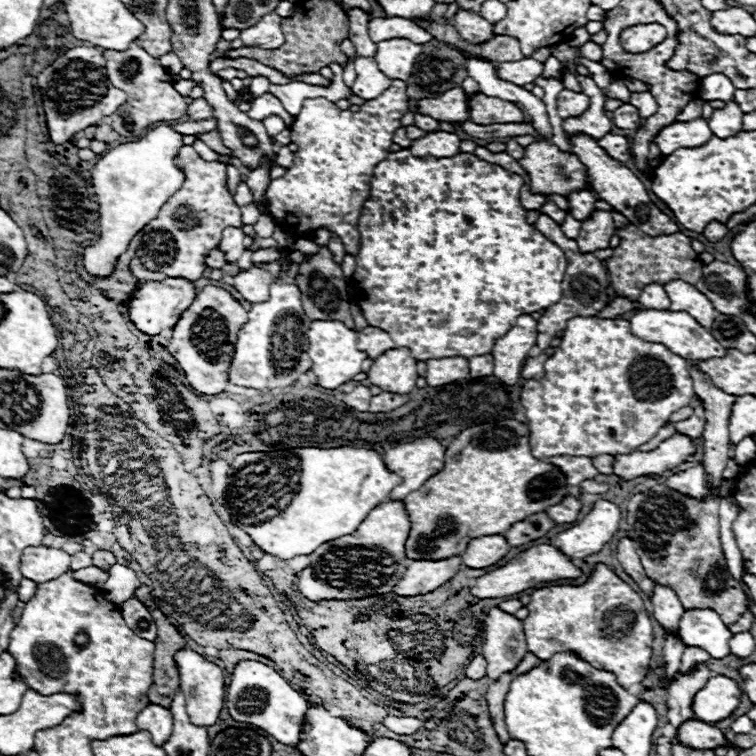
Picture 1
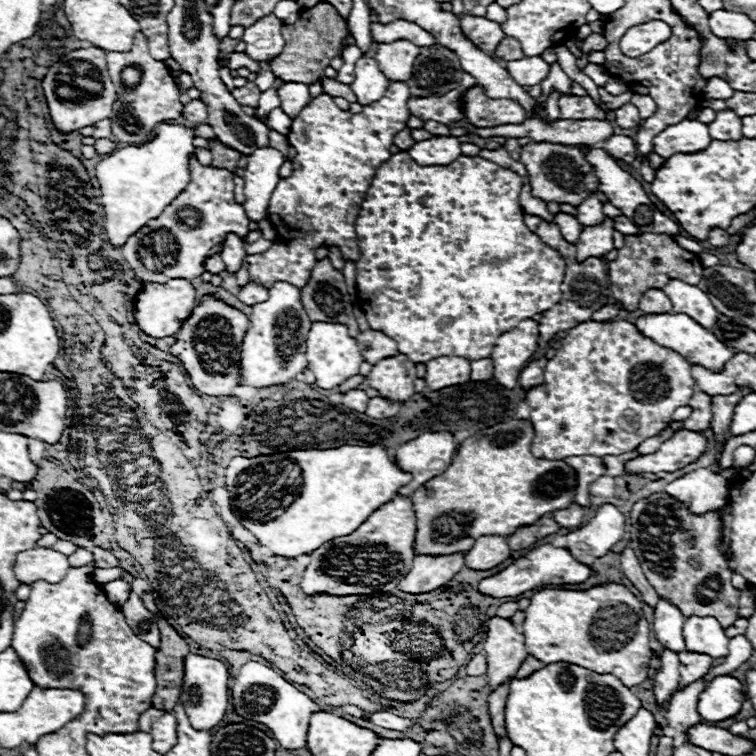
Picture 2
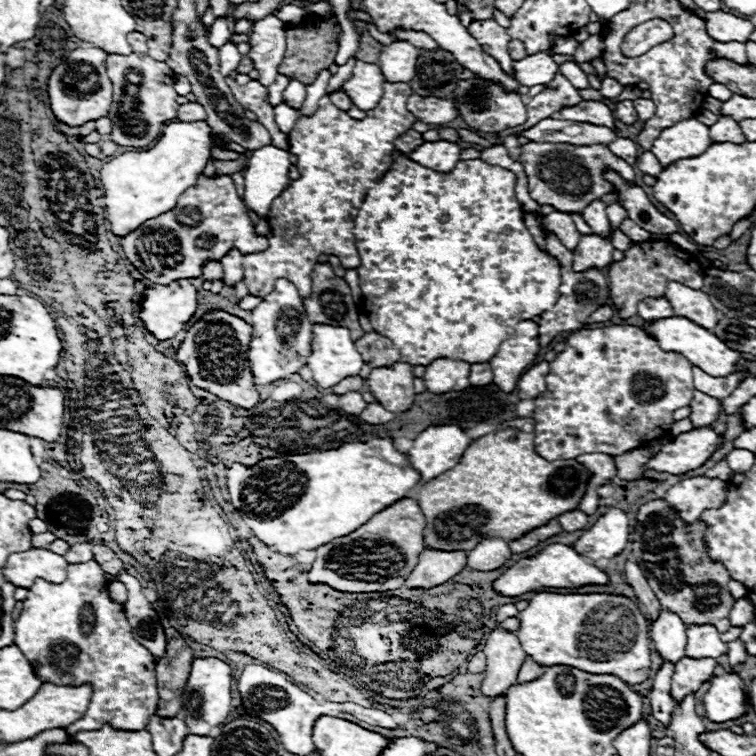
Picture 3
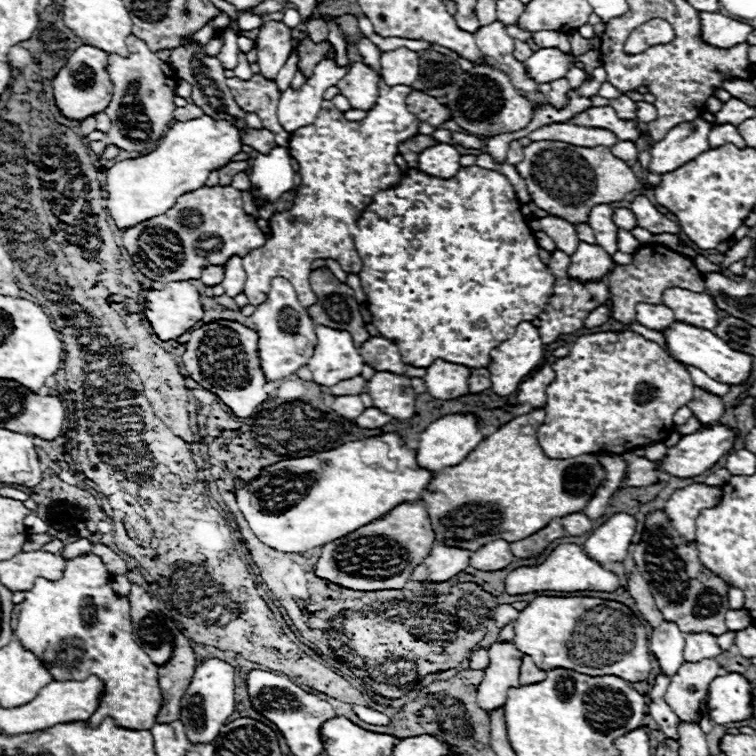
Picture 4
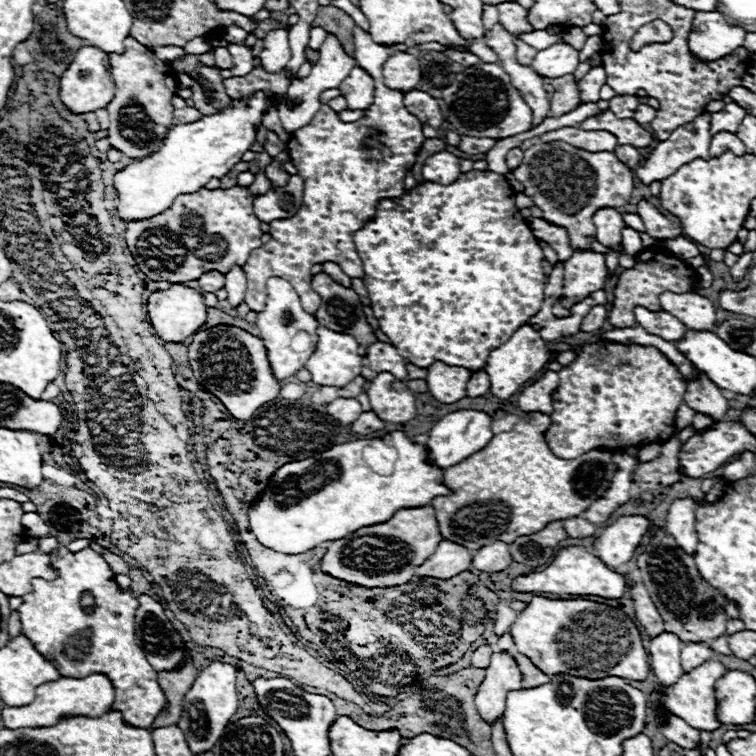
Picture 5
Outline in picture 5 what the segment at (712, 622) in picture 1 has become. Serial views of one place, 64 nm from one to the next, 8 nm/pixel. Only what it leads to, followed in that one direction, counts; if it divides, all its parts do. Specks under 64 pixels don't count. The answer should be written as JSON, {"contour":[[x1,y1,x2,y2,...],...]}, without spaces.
{"contour":[[692,642,692,644,686,644,682,648,682,656,680,656,680,662,682,662,682,670,688,672,692,668,696,668,698,664,702,664,704,660,710,660,714,656,714,650,710,648,710,644,706,642]]}

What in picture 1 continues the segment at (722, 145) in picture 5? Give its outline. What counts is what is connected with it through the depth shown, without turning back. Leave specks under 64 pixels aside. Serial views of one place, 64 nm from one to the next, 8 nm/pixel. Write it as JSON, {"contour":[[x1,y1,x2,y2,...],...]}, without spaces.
{"contour":[[728,102,724,108,712,112,712,116,708,118,708,124,718,138,728,138,742,130,742,116,744,114,740,112,740,106]]}

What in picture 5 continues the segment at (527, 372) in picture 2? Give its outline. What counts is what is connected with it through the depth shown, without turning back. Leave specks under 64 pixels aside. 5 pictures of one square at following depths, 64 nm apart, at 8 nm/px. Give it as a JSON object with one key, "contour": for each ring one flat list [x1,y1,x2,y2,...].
{"contour":[[546,370,542,378,528,384,518,396,518,406,522,412,544,412,552,414,552,398,550,392,558,386,558,374,554,370]]}

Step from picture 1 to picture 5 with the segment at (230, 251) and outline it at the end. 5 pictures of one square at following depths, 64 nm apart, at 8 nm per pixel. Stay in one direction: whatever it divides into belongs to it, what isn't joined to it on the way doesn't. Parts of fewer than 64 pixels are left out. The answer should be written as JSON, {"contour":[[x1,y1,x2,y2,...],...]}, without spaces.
{"contour":[[236,266,236,268,232,268,232,270,226,274,224,290,228,292,228,302,230,302,232,306,238,306,238,304,244,300,246,276,244,276,242,266]]}

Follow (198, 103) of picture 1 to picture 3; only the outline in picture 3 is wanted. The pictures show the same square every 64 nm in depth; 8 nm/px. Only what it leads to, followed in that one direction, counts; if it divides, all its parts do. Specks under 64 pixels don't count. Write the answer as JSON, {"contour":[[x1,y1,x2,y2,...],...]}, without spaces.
{"contour":[[188,102,182,104,178,108,178,120,182,122,198,122,198,120,206,120,206,112,198,102]]}

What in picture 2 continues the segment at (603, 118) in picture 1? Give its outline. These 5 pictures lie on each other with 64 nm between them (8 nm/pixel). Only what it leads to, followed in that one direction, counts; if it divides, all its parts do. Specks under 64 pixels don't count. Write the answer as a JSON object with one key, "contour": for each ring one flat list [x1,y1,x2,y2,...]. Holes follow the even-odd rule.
{"contour":[[564,45,555,46,553,50,557,55,557,62,560,64,560,68,568,74,568,78,574,80,574,82,578,82,584,90,592,90,592,100,600,102,602,98,600,98,600,94,598,94,598,86,596,86,582,70,578,70,578,66,576,66,576,56,564,47],[528,118,524,124,506,124,496,128,474,128,480,138,504,136,504,138,530,138,534,142,557,144,598,144,612,136,612,124,608,120,558,120,554,124,542,124,538,118]]}

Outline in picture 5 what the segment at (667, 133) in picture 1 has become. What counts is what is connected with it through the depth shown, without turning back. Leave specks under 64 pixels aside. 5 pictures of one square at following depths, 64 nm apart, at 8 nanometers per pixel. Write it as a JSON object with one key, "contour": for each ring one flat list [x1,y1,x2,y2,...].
{"contour":[[704,112,700,114,696,120,692,120,690,124,684,124,680,128,676,128,672,132,672,136,664,142,658,142,652,152,650,152,650,158,646,162,642,162,642,166,636,170,636,176,644,182,644,184,650,184,654,180,664,180,668,176,672,176,680,166,696,160,696,158,708,158,708,148,710,148,710,114]]}

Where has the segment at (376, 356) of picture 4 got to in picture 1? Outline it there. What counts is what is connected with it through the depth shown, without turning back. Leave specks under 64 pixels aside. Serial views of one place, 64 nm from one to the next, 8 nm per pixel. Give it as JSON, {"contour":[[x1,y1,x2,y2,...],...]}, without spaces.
{"contour":[[366,326,366,328,358,330,358,344,364,352,368,352,370,358,376,358,386,350,396,348,396,344,388,336,388,332,384,332,382,328,376,328,376,326]]}

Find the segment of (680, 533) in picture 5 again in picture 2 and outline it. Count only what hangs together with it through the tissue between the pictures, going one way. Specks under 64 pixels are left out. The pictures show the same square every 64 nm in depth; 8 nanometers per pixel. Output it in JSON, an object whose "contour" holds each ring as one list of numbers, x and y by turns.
{"contour":[[698,468,666,484,666,492,686,502,692,512,706,512,728,502,730,482,708,468]]}

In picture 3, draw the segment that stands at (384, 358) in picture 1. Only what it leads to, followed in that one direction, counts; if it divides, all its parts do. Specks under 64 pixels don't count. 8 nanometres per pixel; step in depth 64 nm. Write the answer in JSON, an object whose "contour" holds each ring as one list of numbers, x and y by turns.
{"contour":[[400,360,392,366,372,368,370,376,366,378,366,384,370,392,374,392,376,400,384,404,384,408,392,412,404,412,412,406,416,396,412,388,414,378,416,376,412,372,412,364]]}

